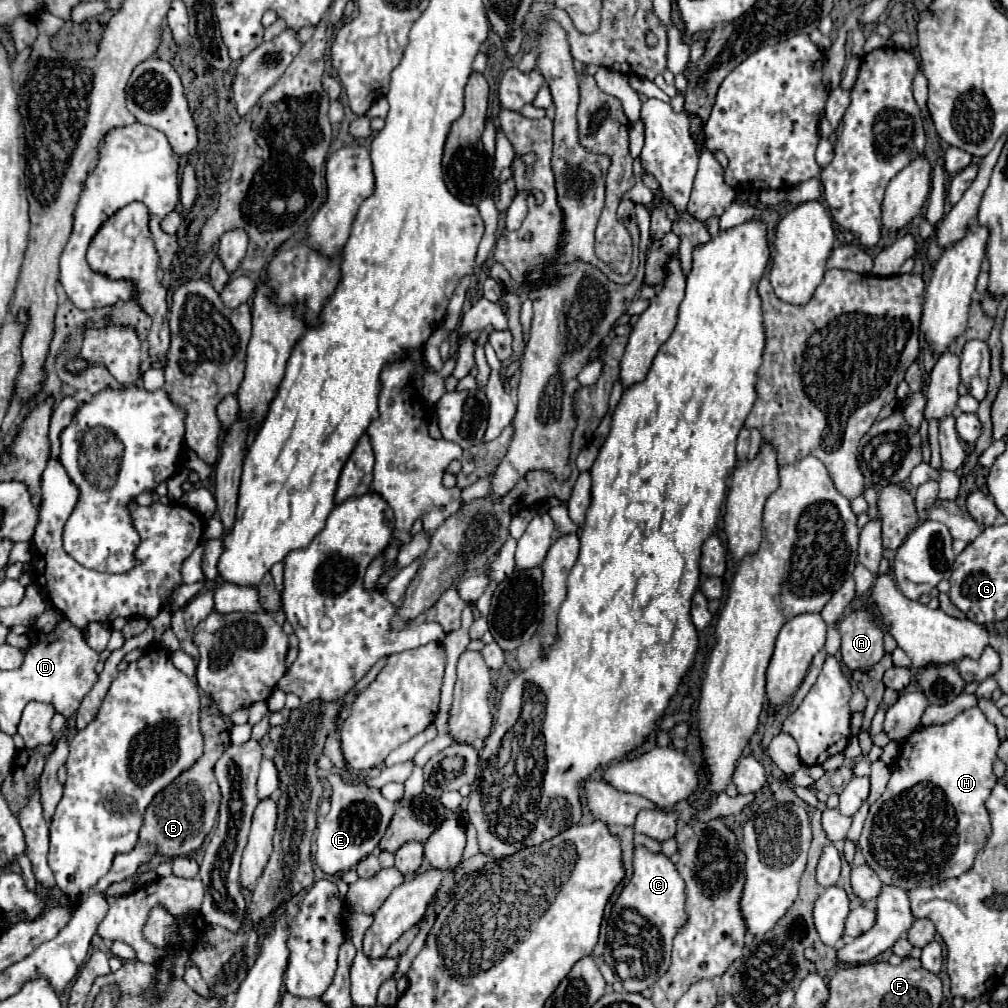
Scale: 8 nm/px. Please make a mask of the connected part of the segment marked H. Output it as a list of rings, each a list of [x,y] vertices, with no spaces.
[[[979,708],[963,710],[943,726],[923,726],[901,744],[901,754],[891,768],[889,784],[883,796],[869,808],[859,838],[859,848],[867,866],[883,884],[913,890],[917,886],[933,886],[947,878],[959,878],[965,870],[973,868],[977,854],[985,848],[991,834],[991,818],[985,810],[985,798],[989,798],[997,784],[993,762],[997,760],[999,744],[995,726],[987,722]]]

